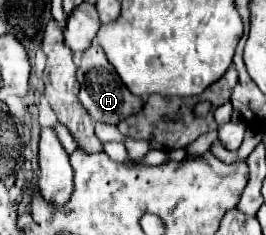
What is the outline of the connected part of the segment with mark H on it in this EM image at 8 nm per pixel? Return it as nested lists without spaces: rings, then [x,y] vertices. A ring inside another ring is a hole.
[[[92,44],[88,50],[84,50],[82,54],[82,62],[78,68],[78,82],[80,82],[80,102],[86,106],[88,114],[96,120],[96,122],[104,122],[104,124],[118,124],[120,120],[140,112],[140,108],[144,106],[144,100],[134,96],[118,78],[116,70],[112,68],[112,64],[106,60],[106,54],[102,52],[102,48],[98,44]]]

